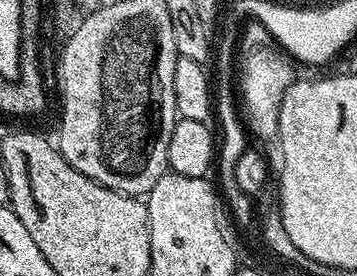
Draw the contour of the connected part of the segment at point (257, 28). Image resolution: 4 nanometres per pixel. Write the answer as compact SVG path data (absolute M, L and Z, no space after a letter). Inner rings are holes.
M252 19L243 24L238 41L238 69L240 72L240 91L244 93L243 113L245 128L262 143L261 148L267 160L278 163L282 160L282 145L278 141L280 107L283 97L293 85L296 75L292 73L293 62L273 43L262 42L265 29L259 21ZM242 77L242 81L241 81Z

